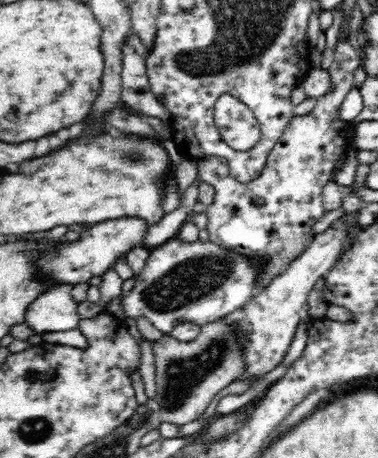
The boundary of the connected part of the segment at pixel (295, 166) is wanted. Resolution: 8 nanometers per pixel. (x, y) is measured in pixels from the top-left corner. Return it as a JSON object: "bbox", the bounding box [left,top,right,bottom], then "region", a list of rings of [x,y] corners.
{"bbox":[198,38,360,291],"region":[[[347,38],[338,40],[335,47],[334,60],[327,69],[332,78],[332,91],[317,98],[316,107],[310,113],[303,116],[293,116],[284,133],[275,145],[275,149],[268,153],[266,166],[258,178],[249,183],[239,183],[229,173],[229,166],[226,160],[220,157],[210,157],[198,160],[198,174],[203,182],[214,187],[214,203],[206,209],[208,216],[207,230],[209,241],[242,255],[261,257],[265,264],[259,273],[257,291],[266,288],[268,283],[280,275],[287,267],[304,251],[308,249],[313,240],[312,227],[314,223],[324,215],[322,204],[322,189],[328,181],[333,181],[332,173],[336,168],[338,159],[352,147],[352,124],[342,123],[338,109],[350,90],[354,88],[354,73],[360,65],[360,52],[354,50]]]}

